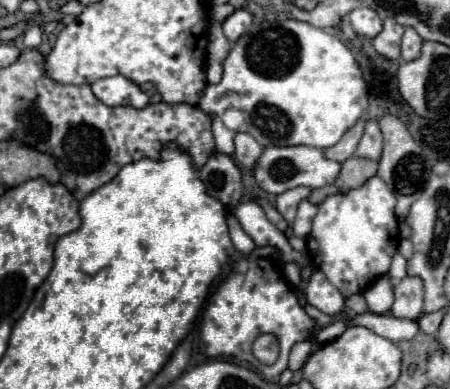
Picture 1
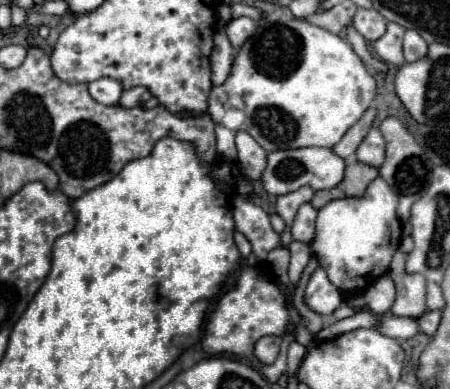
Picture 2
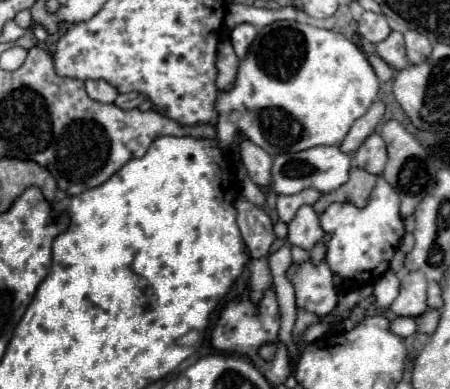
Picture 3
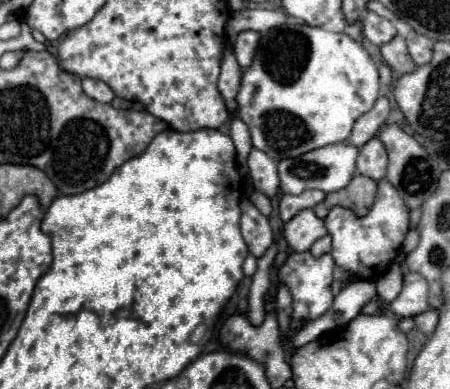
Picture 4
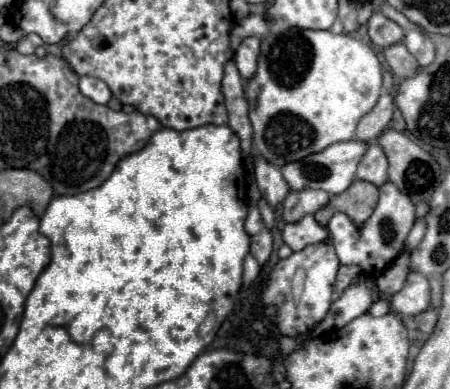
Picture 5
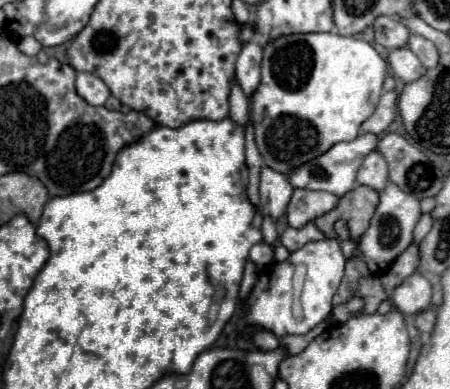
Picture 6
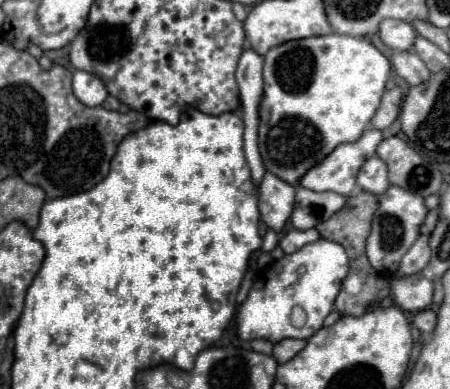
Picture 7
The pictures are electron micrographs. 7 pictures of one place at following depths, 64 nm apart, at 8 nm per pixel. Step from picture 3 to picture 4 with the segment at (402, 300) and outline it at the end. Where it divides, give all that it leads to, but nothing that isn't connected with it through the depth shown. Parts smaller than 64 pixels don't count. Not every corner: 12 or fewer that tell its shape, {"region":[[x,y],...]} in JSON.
{"region":[[416,272],[390,302],[400,318],[428,310],[428,282]]}

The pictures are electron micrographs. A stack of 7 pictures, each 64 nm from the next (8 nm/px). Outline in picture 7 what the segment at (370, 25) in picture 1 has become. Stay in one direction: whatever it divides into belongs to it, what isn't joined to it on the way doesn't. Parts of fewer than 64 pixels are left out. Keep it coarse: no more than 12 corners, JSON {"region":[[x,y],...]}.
{"region":[[384,20],[380,38],[392,50],[410,50],[416,30],[410,22]]}

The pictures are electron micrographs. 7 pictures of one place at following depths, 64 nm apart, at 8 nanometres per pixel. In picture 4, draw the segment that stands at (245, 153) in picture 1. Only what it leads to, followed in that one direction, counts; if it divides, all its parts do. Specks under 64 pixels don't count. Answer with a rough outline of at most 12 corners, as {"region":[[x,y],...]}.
{"region":[[254,148],[248,168],[256,190],[280,196],[276,162]]}

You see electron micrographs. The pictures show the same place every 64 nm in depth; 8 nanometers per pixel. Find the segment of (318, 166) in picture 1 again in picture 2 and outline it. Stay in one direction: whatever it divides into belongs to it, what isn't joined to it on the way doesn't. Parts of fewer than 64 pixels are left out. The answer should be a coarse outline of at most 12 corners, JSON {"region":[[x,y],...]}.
{"region":[[332,148],[268,154],[262,184],[280,196],[330,190],[346,162]]}

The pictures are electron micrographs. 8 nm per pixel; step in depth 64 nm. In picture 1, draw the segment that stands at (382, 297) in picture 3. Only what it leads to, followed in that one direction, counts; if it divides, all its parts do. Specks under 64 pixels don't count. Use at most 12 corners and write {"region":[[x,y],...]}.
{"region":[[380,276],[368,290],[368,310],[386,314],[394,292],[390,276]]}

